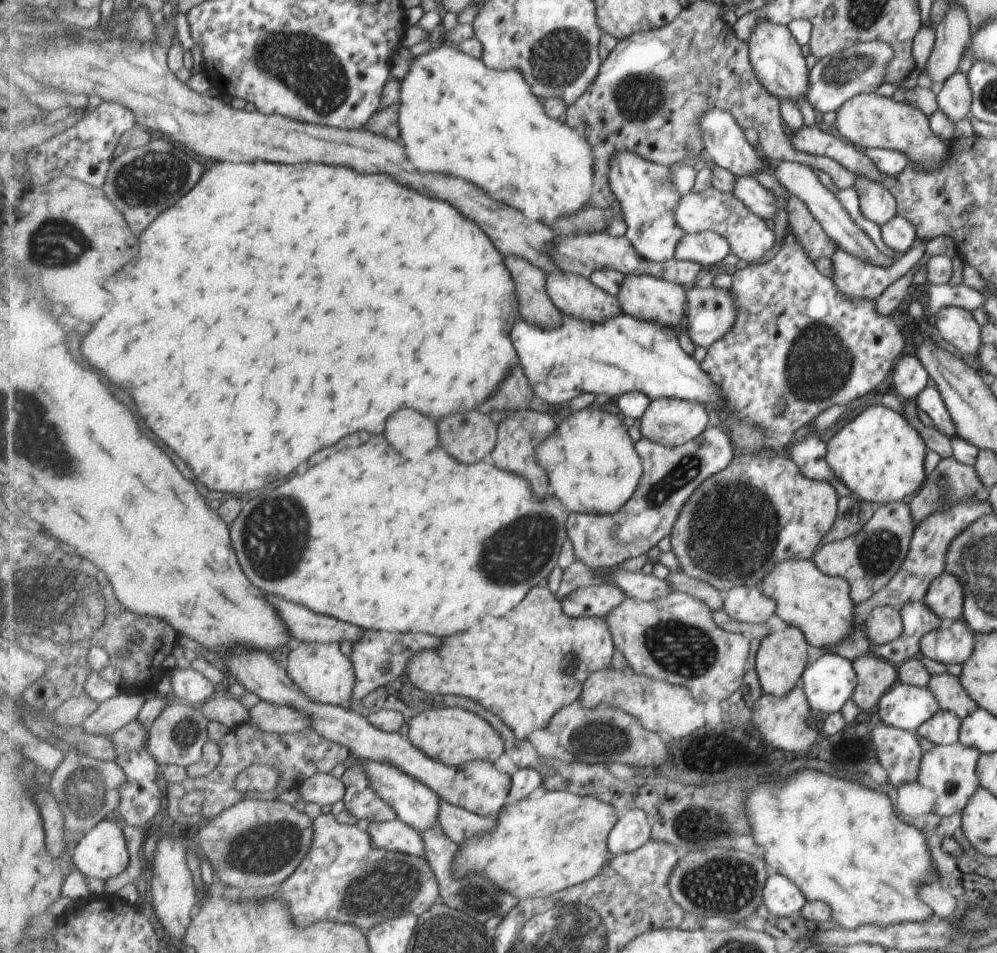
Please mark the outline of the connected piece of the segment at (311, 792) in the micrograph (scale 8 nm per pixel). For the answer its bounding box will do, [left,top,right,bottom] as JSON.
[298,773,346,806]

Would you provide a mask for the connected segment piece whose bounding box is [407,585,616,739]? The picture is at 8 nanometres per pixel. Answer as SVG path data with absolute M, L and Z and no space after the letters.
M538 585L507 616L495 622L481 622L467 632L445 637L443 642L443 647L413 655L407 670L411 682L426 693L459 695L483 704L497 714L517 739L526 739L531 732L545 729L556 712L581 700L585 680L594 672L611 667L616 647L606 618L569 616L556 595Z

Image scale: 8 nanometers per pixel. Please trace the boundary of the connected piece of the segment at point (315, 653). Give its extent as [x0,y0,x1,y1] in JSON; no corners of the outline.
[284,642,357,709]

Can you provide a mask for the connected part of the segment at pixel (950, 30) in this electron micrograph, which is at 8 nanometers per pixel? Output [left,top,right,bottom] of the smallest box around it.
[924,4,969,89]

